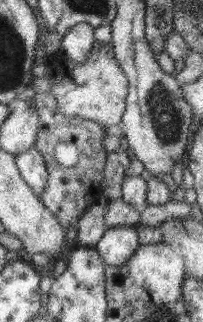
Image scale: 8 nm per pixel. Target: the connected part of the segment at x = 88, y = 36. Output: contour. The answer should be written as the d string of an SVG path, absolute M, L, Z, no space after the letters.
M86 22L73 25L62 39L59 51L74 63L84 63L95 42L94 28Z

